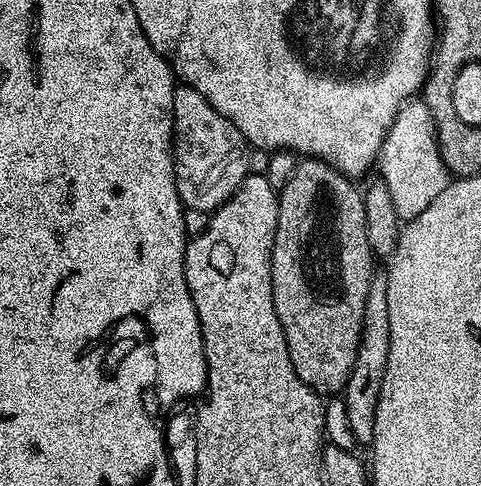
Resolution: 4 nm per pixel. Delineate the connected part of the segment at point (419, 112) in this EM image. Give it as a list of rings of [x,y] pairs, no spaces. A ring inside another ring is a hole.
[[[422,99],[406,100],[399,109],[380,148],[379,169],[381,180],[393,200],[395,214],[402,223],[413,221],[426,211],[435,196],[448,186],[450,174],[441,159],[436,123]]]

